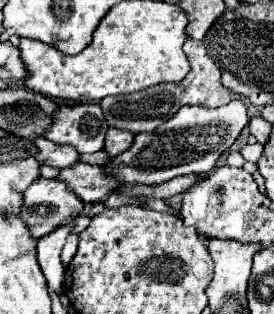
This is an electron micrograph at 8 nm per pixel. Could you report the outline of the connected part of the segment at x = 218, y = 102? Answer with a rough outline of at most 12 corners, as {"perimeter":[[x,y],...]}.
{"perimeter":[[187,38],[179,84],[103,98],[109,126],[151,132],[181,106],[231,102],[201,40]]}

